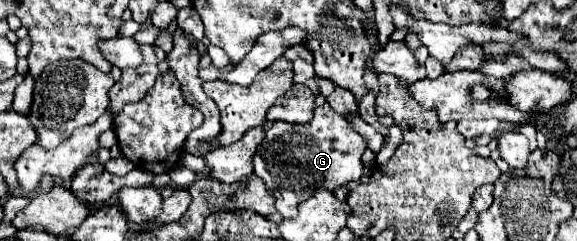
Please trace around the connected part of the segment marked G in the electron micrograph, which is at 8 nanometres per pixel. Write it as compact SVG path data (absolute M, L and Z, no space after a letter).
M329 104L315 108L315 116L307 124L289 124L273 122L265 132L265 140L253 156L255 174L259 178L307 178L309 188L304 191L274 189L271 191L276 199L275 207L284 218L298 215L298 205L311 197L311 194L327 182L327 190L337 190L339 186L359 180L363 176L361 154L367 148L367 142L349 126L349 122L331 110Z

